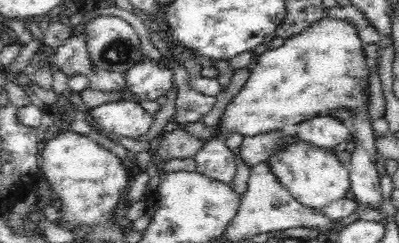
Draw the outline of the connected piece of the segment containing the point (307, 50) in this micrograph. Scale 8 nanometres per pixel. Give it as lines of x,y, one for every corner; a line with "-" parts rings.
322,17
310,23
308,27
296,35
290,36
278,48
269,49
257,57
257,64
251,71
248,81
244,87
230,100
217,123
217,135
228,135
228,133
239,133
244,137
268,133
269,131
281,130
284,125
302,123
314,116
325,115
328,110
350,110
350,133
355,143
355,150
350,154
348,165
351,190
354,192
355,200
372,210
378,212
382,209
382,191
380,186
380,175
376,170
377,149
375,147
375,136
369,118
368,89
368,65
371,61
362,53
362,42
360,31
357,31
356,23
350,23
346,19
335,17

